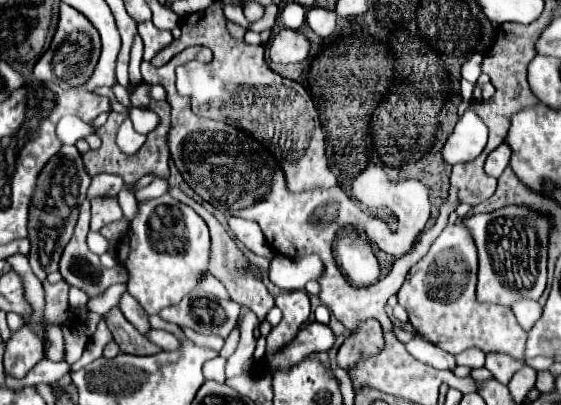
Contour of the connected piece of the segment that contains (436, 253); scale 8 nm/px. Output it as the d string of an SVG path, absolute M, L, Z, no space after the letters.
M447 225L433 241L429 253L409 271L405 285L397 293L397 301L407 309L413 333L441 347L451 355L459 355L471 347L487 353L503 353L513 359L525 359L527 331L517 325L509 307L479 303L475 297L477 281L477 249L469 231L461 225Z

